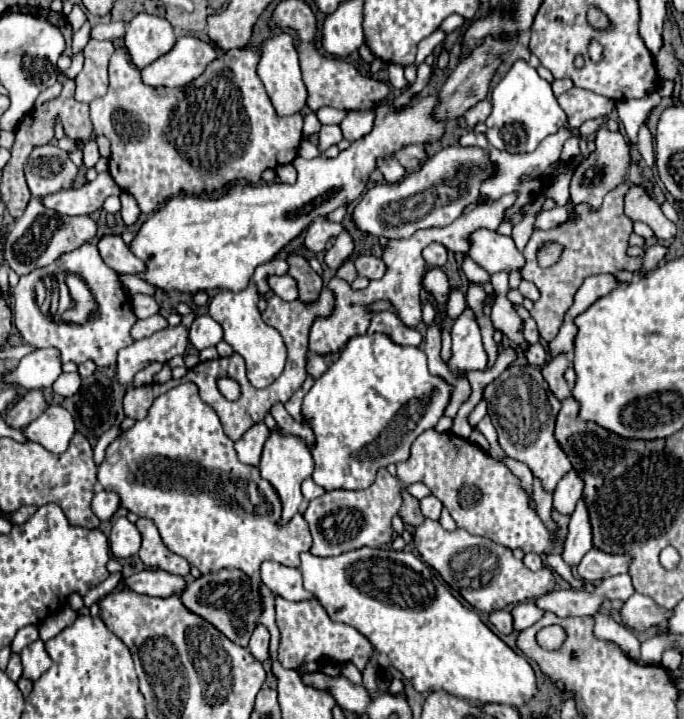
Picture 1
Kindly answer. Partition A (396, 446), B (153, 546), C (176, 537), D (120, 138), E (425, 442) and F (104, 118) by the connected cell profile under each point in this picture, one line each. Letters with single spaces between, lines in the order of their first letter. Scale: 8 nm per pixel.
A
B
C
D F
E

